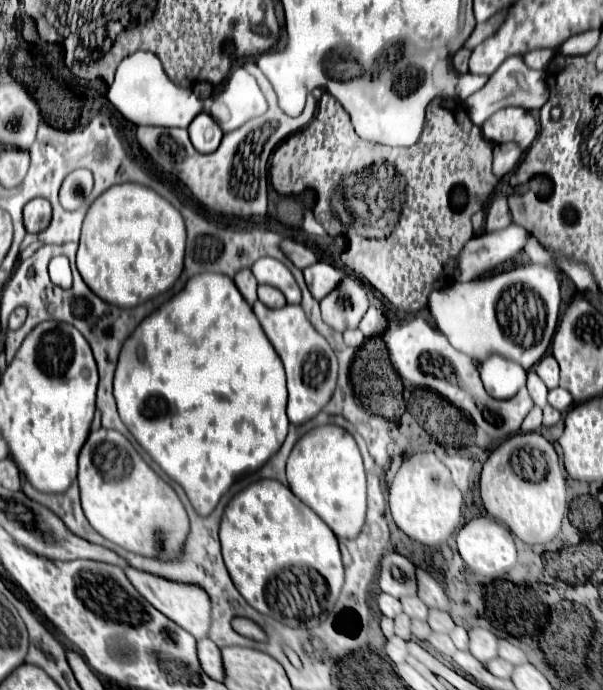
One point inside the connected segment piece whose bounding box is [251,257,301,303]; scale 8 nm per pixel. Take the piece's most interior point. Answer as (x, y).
(266, 270)

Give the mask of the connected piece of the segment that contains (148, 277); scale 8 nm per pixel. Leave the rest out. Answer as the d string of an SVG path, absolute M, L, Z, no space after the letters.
M113 185L93 201L85 215L77 269L103 301L135 307L173 287L183 271L185 239L183 217L167 199L145 185Z

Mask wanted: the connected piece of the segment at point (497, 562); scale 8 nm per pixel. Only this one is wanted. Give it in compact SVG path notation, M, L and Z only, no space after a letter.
M477 517L463 525L463 529L457 533L457 547L463 557L463 561L469 565L471 571L487 577L499 577L507 573L517 563L515 555L515 543L509 533L509 529L501 523L497 523L491 517Z

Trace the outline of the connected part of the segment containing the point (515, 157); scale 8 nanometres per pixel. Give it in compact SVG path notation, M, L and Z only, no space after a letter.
M501 143L495 147L495 159L493 159L493 173L497 177L505 177L509 171L513 171L523 155L523 149L515 143Z

